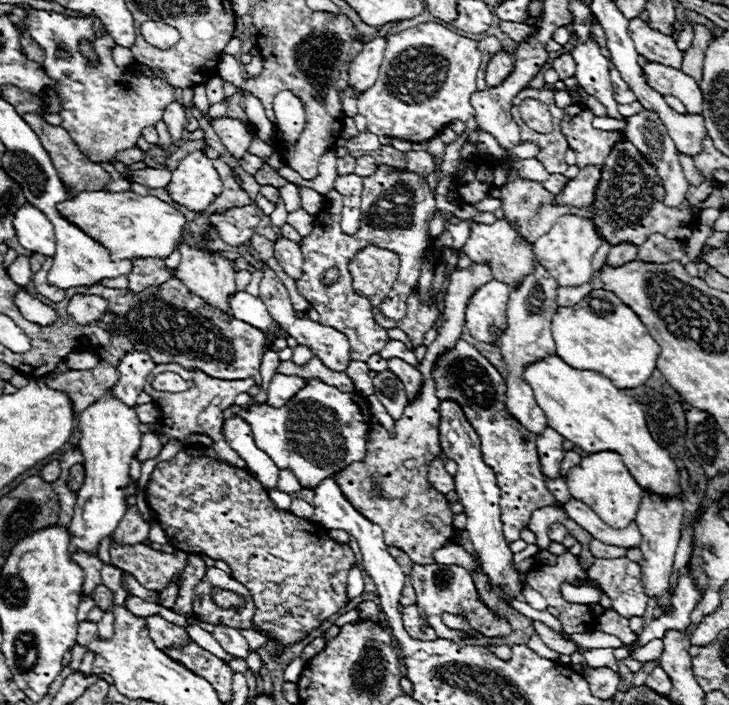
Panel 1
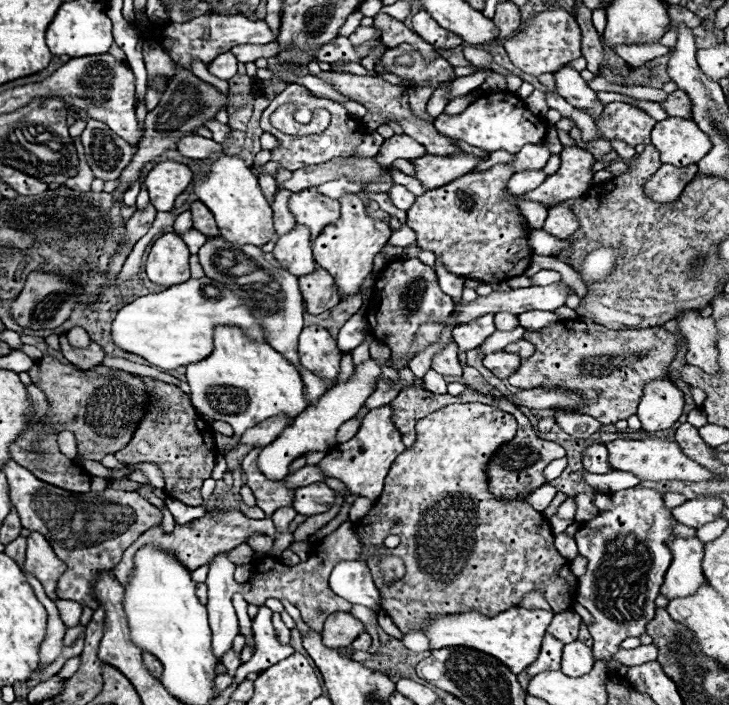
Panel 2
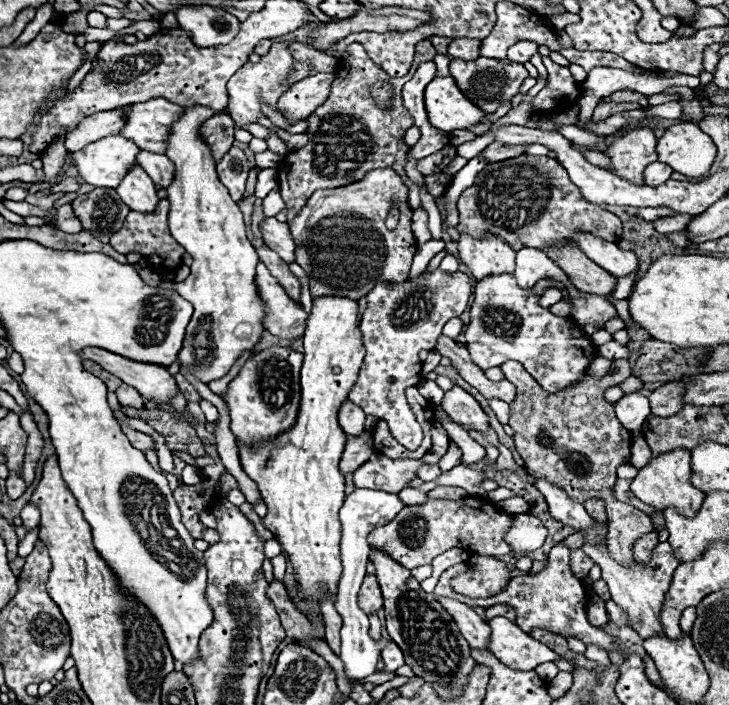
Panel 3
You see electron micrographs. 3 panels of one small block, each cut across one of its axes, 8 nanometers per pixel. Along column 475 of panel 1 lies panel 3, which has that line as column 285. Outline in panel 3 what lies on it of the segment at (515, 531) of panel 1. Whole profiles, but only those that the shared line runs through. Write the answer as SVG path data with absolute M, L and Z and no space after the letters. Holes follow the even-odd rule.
M270 346L246 360L222 396L230 412L230 430L236 438L254 446L270 436L278 436L278 432L284 432L284 428L294 424L300 404L300 368L302 354L282 346Z

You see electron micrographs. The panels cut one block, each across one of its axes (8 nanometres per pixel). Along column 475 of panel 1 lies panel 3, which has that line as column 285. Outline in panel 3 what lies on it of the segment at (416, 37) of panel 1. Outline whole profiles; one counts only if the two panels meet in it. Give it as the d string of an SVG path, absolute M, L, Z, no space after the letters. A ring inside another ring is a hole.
M274 42L270 52L266 56L262 56L262 60L258 64L246 62L230 80L228 80L228 94L230 94L230 116L234 118L238 128L246 128L248 124L256 124L258 118L264 116L262 112L262 104L270 106L272 110L276 110L278 114L282 114L276 104L280 100L280 96L290 88L288 86L288 76L290 72L294 72L294 58L290 54L290 42Z

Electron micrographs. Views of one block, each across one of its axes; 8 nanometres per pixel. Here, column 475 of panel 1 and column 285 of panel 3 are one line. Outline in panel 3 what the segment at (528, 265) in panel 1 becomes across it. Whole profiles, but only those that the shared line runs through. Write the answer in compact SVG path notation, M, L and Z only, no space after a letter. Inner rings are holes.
M264 218L260 222L260 232L262 232L262 240L268 248L278 252L284 262L294 262L296 244L290 236L286 222L278 222L276 218Z

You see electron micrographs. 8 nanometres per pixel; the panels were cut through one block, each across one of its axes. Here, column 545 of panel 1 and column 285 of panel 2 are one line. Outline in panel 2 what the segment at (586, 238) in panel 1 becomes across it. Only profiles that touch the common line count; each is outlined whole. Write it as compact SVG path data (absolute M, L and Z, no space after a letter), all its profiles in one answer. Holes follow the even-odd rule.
M294 226L286 236L280 236L276 240L276 248L272 254L294 276L304 276L314 272L312 242L308 228Z

